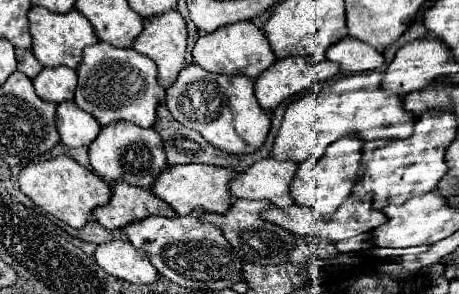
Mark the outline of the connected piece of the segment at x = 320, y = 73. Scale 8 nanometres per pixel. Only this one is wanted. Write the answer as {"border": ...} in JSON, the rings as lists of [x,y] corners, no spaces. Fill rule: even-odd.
{"border":[[[302,56],[276,59],[272,67],[256,79],[256,99],[264,111],[272,111],[290,95],[304,91],[318,81],[332,79],[336,73],[338,65],[328,59],[316,63],[306,63],[306,57]]]}

